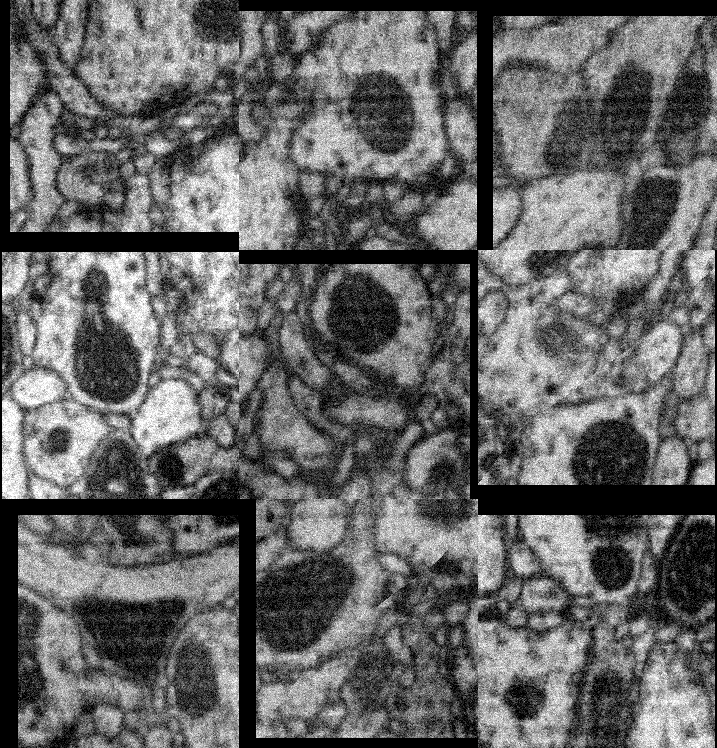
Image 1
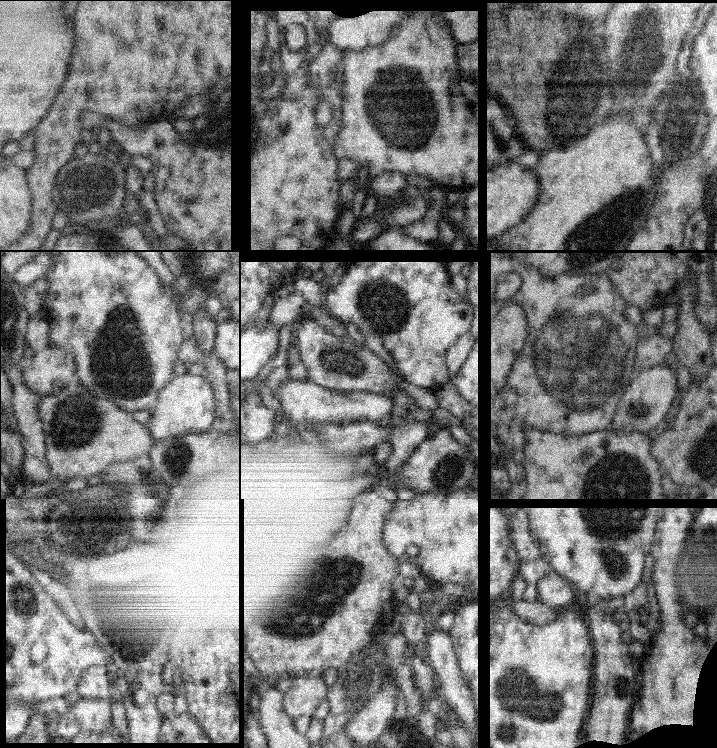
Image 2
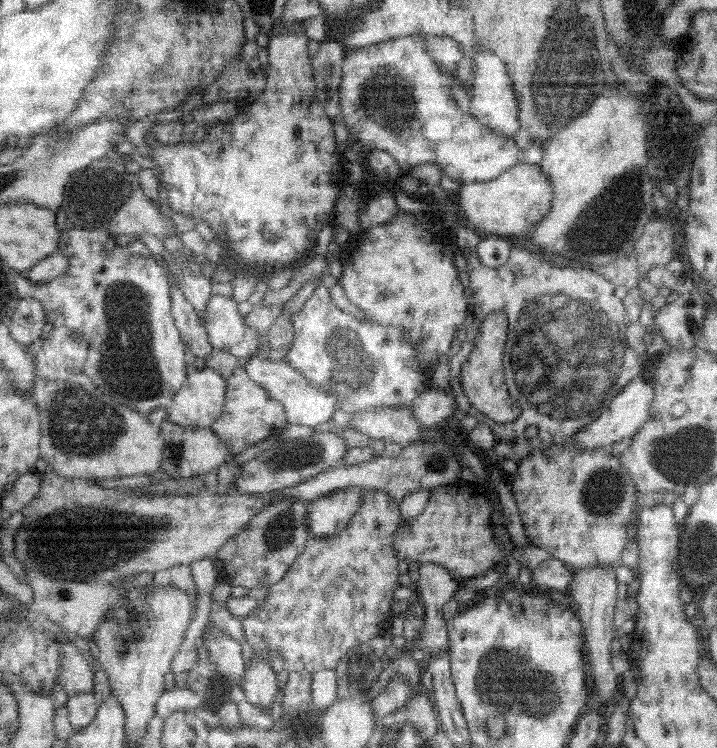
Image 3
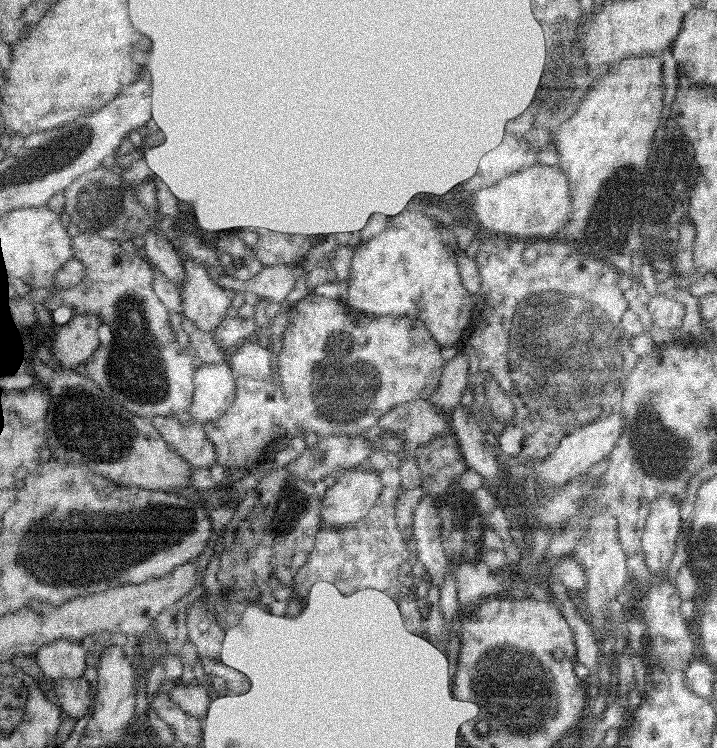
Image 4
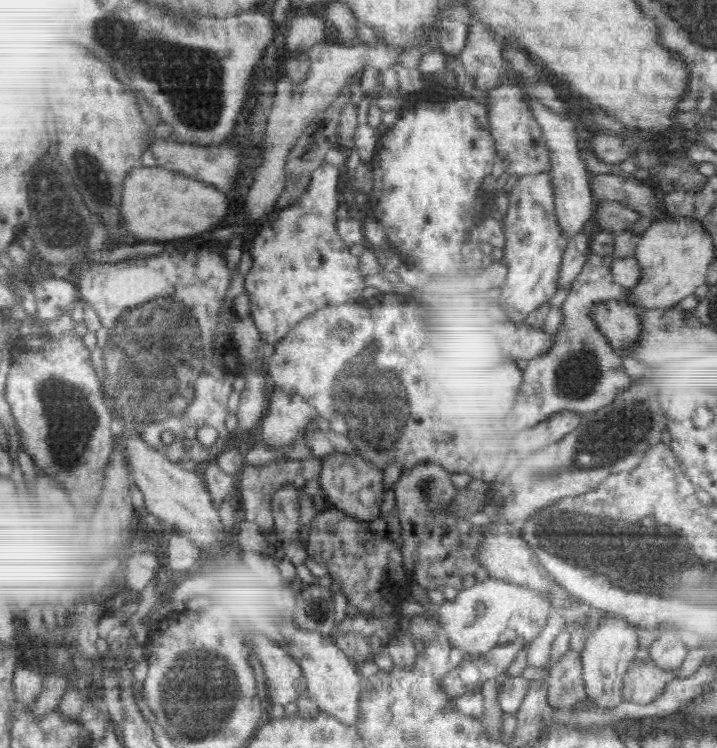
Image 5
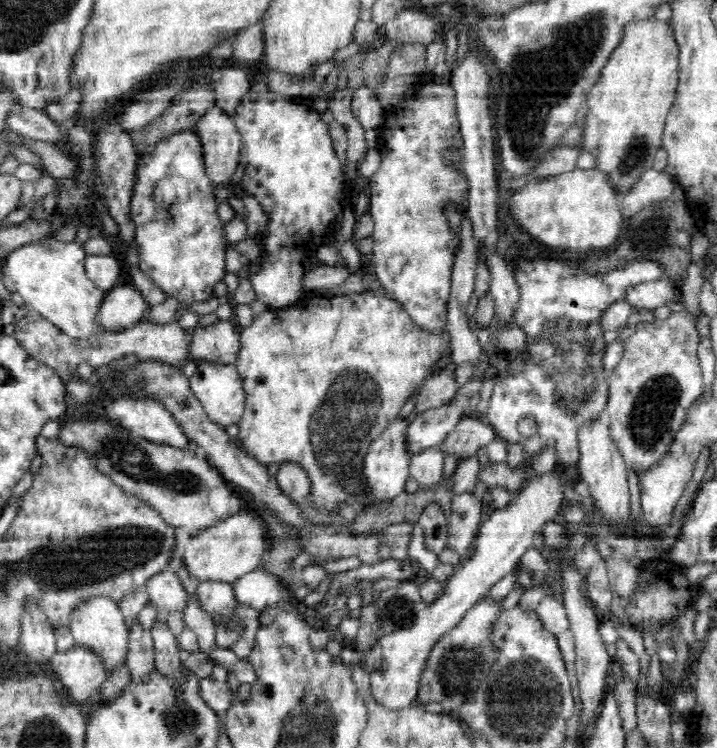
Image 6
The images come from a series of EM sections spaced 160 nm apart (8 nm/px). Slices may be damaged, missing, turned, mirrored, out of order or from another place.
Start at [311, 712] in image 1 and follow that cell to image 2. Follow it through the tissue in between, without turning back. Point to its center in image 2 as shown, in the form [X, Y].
[309, 692]

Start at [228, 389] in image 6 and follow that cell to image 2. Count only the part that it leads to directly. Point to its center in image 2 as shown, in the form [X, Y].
[186, 406]

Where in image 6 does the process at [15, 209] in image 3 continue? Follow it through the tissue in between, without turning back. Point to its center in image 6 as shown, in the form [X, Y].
[50, 276]

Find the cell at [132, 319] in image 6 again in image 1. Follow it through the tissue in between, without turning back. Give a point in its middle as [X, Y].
[36, 386]

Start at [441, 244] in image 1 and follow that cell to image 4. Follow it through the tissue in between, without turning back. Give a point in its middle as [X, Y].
[537, 202]

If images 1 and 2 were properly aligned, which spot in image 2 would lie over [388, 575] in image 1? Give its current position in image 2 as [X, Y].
[385, 578]

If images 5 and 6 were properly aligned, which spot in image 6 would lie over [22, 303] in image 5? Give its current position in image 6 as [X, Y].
[694, 303]

